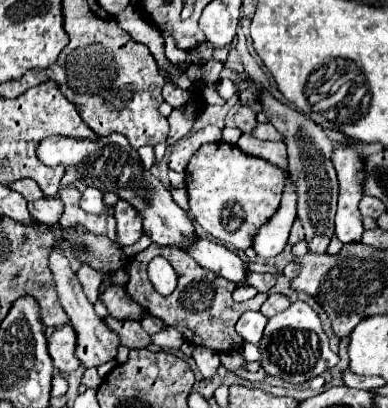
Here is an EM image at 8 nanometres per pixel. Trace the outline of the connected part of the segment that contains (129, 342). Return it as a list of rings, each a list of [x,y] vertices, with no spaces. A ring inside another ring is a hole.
[[[105,317],[103,321],[105,321],[107,327],[111,327],[119,335],[119,341],[123,345],[127,345],[129,349],[143,349],[151,343],[151,337],[145,335],[145,329],[135,319],[119,321],[119,319],[113,319],[113,317]]]

